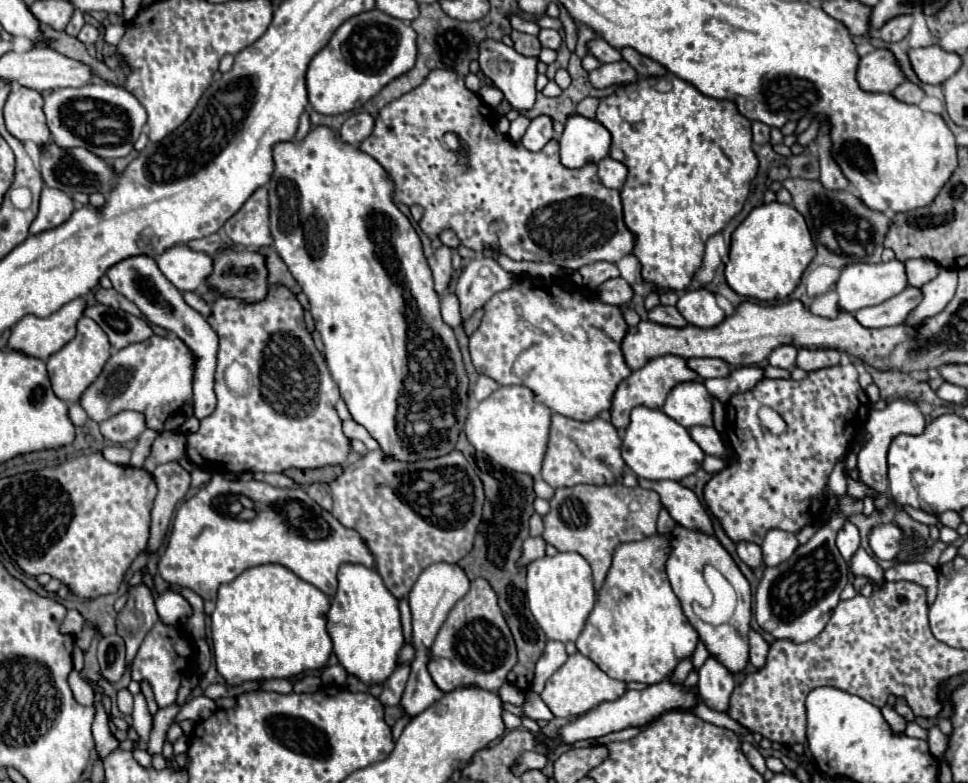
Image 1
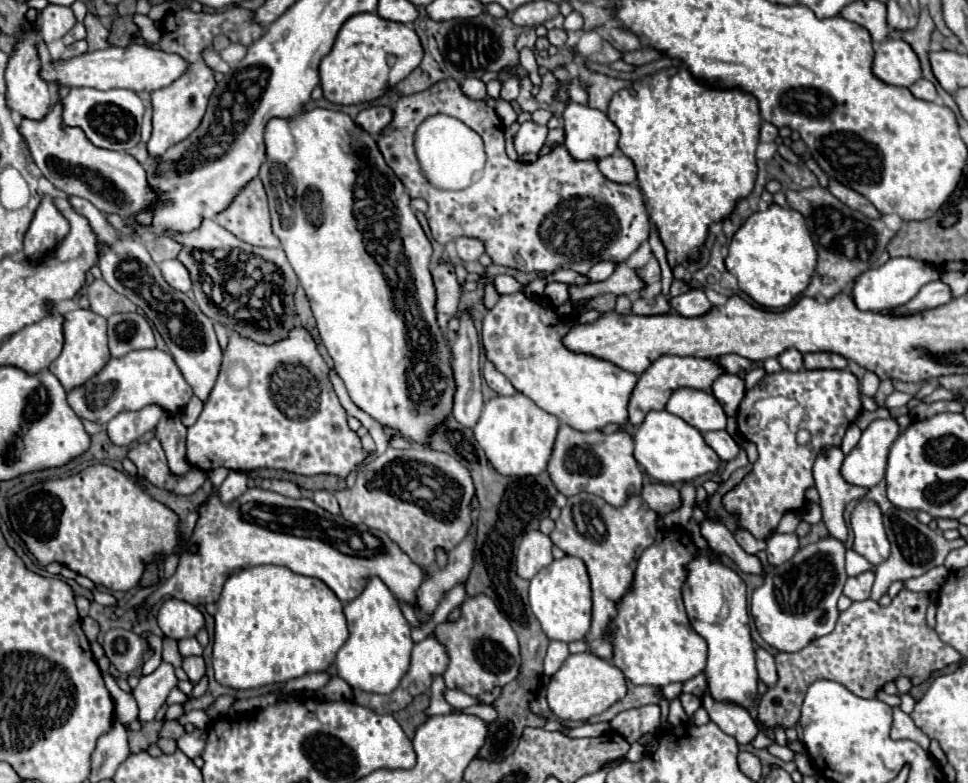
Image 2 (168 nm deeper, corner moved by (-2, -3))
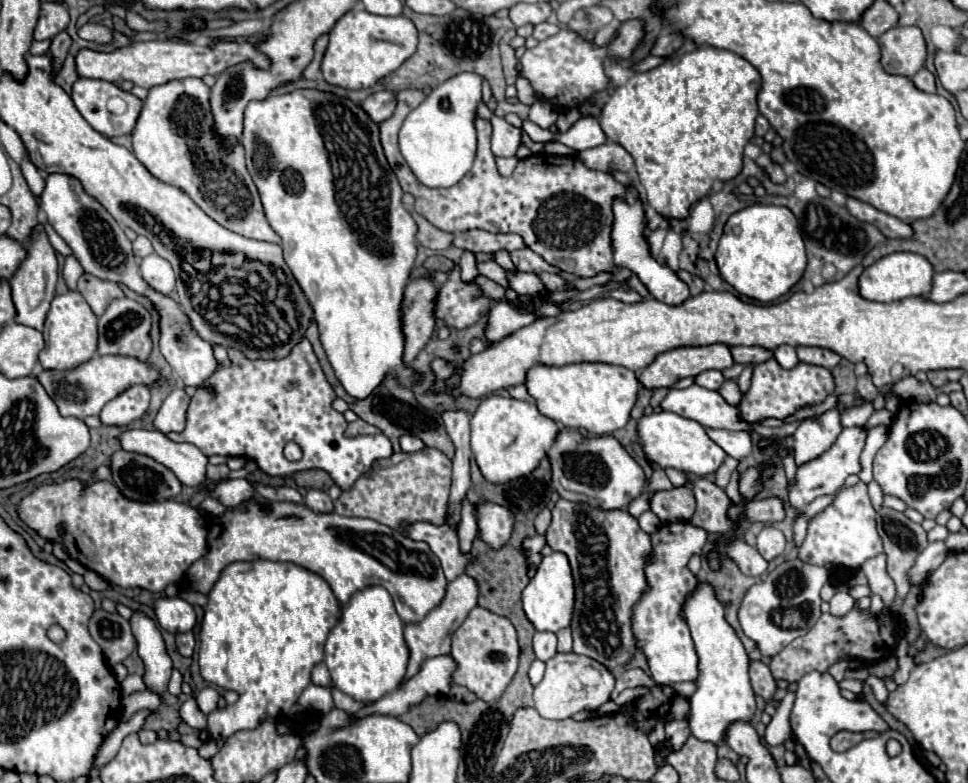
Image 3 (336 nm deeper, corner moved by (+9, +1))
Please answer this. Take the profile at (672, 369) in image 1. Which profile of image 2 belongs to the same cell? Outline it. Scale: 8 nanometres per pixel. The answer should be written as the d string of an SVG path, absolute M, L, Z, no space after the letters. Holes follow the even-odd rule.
M664 355L660 359L656 359L646 373L640 375L636 389L632 393L628 411L630 411L630 423L634 427L638 427L644 417L650 411L662 411L668 397L680 389L680 387L690 387L690 389L708 389L720 375L724 373L724 369L720 369L716 359L700 359L700 357L676 357L676 355Z

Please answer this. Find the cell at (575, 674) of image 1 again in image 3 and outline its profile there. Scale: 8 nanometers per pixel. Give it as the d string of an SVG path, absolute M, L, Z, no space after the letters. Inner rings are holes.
M557 653L547 661L547 671L543 681L535 687L533 701L535 709L545 719L569 719L579 711L595 711L611 699L615 677L611 671L591 657L577 653Z

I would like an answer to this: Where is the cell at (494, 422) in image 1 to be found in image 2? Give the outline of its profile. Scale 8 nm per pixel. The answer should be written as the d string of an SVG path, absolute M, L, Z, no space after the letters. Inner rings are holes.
M522 393L514 397L498 395L484 405L482 417L474 427L474 437L498 473L524 477L524 475L540 475L542 471L546 471L558 427L560 421L554 415L540 409L526 395Z

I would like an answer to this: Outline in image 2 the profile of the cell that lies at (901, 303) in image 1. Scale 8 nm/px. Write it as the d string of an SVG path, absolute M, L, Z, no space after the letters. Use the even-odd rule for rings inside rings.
M932 281L932 283L924 285L920 289L920 293L912 301L908 301L902 307L892 309L892 313L896 313L896 315L918 313L918 311L926 311L926 309L940 307L940 305L944 305L948 301L952 301L952 291L948 289L948 285L944 285L942 281Z

